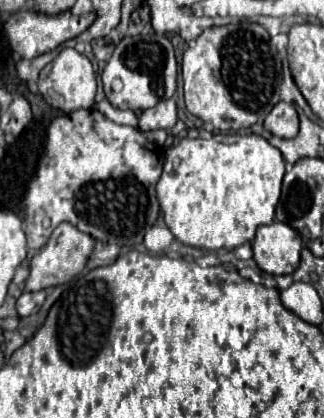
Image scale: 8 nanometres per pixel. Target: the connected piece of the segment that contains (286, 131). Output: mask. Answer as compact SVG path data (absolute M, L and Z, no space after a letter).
M279 102L265 118L265 128L279 138L291 138L299 132L299 116L293 104Z

